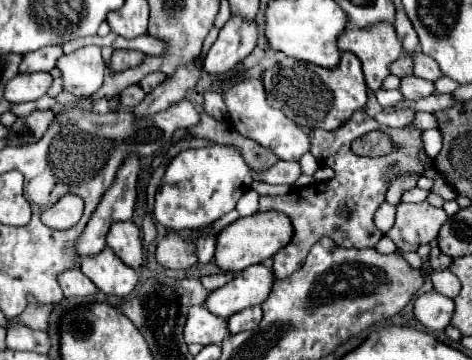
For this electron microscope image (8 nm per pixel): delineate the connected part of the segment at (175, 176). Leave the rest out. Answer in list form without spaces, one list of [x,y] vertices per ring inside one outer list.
[[[211,145],[181,151],[165,171],[161,189],[155,195],[153,217],[169,231],[201,229],[233,211],[239,197],[249,189],[251,181],[249,165],[235,147]]]

